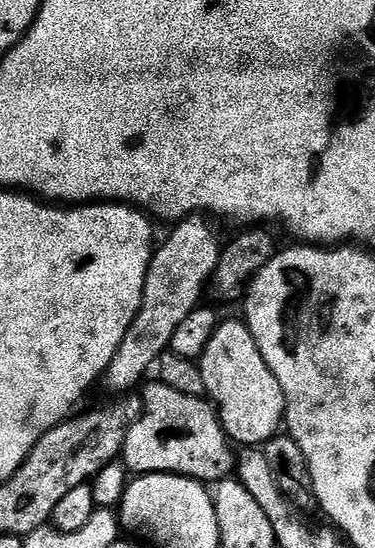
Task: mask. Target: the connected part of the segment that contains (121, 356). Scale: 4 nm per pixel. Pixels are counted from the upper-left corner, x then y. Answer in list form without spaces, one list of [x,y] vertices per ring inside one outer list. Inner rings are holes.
[[[207,216],[184,218],[164,242],[162,239],[158,243],[157,249],[152,253],[145,276],[141,308],[134,320],[126,323],[124,330],[127,331],[124,334],[122,331],[105,375],[105,383],[112,390],[112,395],[122,396],[134,391],[148,377],[146,374],[150,370],[152,373],[159,358],[168,353],[173,332],[177,332],[177,327],[184,322],[185,316],[189,316],[189,312],[196,310],[204,301],[203,289],[206,286],[208,289],[209,283],[214,279],[224,247],[224,243],[219,242],[214,224],[216,225]]]

